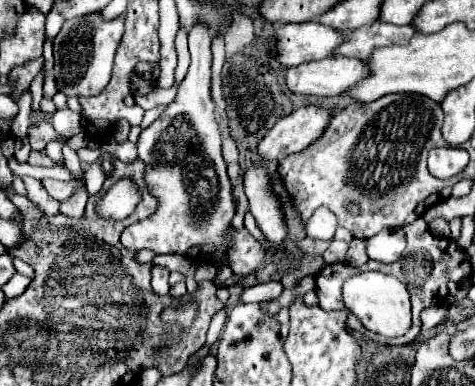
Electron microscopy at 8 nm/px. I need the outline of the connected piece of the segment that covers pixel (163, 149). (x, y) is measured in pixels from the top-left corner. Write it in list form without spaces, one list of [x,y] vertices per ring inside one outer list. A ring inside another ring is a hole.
[[[194,22],[188,30],[192,62],[178,88],[178,96],[168,104],[162,116],[140,134],[138,156],[146,166],[144,180],[148,192],[158,200],[158,208],[152,216],[124,228],[120,240],[132,252],[148,248],[154,254],[190,256],[194,262],[212,262],[214,250],[226,246],[224,258],[230,270],[244,278],[264,262],[266,248],[256,242],[246,228],[230,228],[236,204],[232,198],[232,182],[220,154],[220,130],[210,96],[210,40],[208,26]]]

